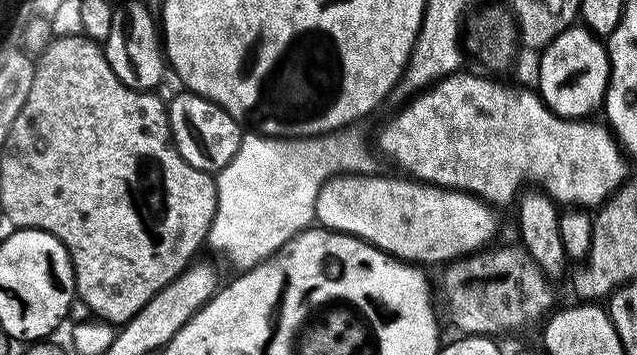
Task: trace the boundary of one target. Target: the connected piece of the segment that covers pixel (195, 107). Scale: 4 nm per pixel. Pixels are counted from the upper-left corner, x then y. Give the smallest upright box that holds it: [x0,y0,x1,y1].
[168,92,243,175]

